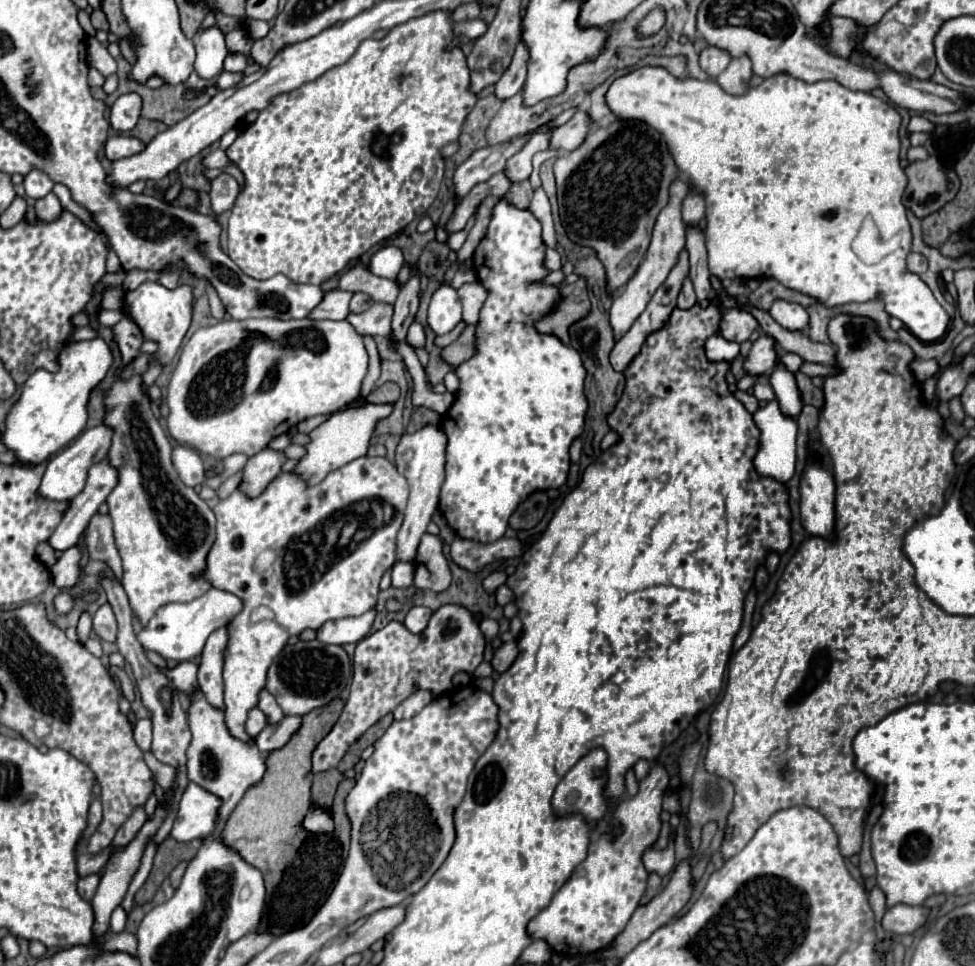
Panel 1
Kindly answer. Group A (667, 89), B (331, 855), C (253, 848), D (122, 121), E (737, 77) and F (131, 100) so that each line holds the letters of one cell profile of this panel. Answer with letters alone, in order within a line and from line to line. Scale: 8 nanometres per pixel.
A
B C
D F
E

